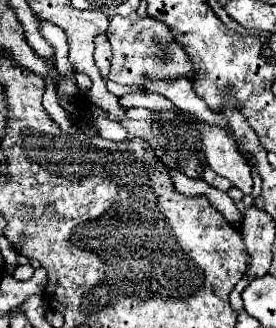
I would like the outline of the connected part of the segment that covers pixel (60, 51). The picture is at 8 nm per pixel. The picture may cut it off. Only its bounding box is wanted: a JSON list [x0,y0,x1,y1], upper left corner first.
[38,19,74,75]

